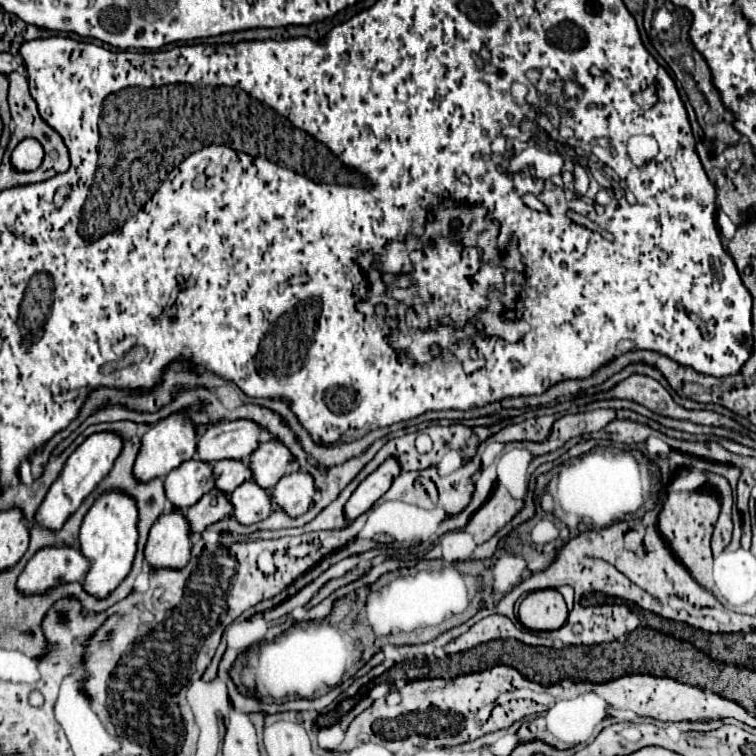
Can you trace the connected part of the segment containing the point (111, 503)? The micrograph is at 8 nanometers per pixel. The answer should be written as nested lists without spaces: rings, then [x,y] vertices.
[[[108,491],[104,493],[92,509],[86,513],[84,523],[80,527],[78,547],[80,553],[90,559],[90,569],[82,579],[82,589],[96,599],[106,599],[130,573],[134,555],[136,555],[136,541],[138,541],[138,509],[136,501],[124,493]]]

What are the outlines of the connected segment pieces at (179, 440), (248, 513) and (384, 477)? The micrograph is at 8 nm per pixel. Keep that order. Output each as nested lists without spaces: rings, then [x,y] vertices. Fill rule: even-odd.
[[[184,413],[170,415],[168,419],[158,421],[152,425],[144,437],[142,445],[134,463],[134,475],[140,483],[148,483],[150,479],[156,477],[166,477],[172,469],[180,467],[184,461],[192,459],[196,455],[196,433],[194,433],[194,423],[184,417]]]
[[[252,479],[242,483],[232,495],[230,503],[234,507],[232,517],[242,525],[252,525],[262,519],[266,519],[272,511],[272,499],[270,495],[260,489]]]
[[[392,457],[388,461],[384,461],[374,473],[370,473],[360,485],[358,489],[352,493],[352,497],[348,499],[346,507],[344,507],[344,515],[346,521],[350,523],[352,519],[358,519],[362,513],[366,513],[392,485],[392,479],[400,473],[398,461]]]

